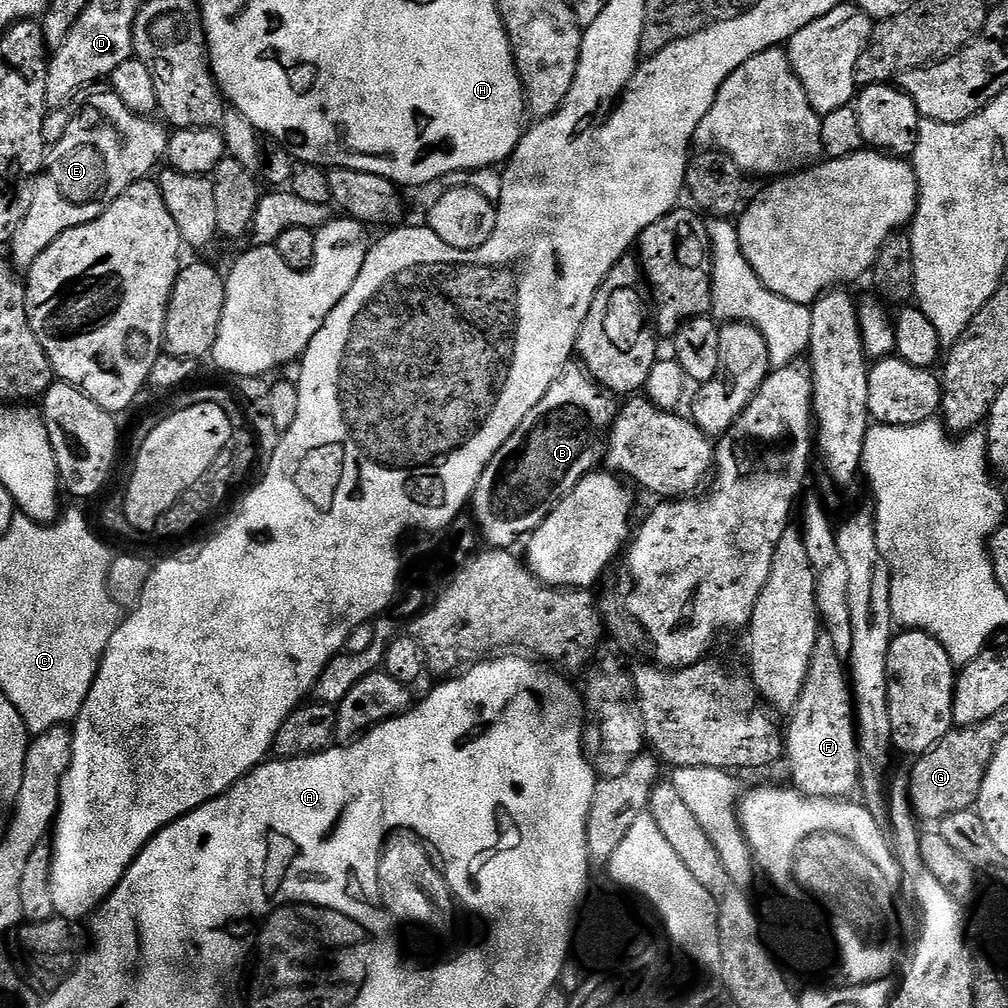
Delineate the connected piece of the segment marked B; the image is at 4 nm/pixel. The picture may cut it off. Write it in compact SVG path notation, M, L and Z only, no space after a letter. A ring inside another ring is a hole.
M579 363L565 364L558 378L554 378L550 390L546 390L542 402L538 402L538 406L534 406L534 410L530 410L526 418L522 418L518 430L514 430L514 434L506 438L498 454L490 458L490 462L484 467L482 478L472 491L470 512L476 515L475 527L479 535L483 539L485 536L491 547L508 550L513 547L515 540L523 541L570 494L570 490L578 486L580 479L601 463L606 451L606 437L614 419L614 404L612 408L607 399L611 400Z

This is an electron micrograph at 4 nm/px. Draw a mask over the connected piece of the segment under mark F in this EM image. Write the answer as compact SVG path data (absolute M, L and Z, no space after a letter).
M821 634L816 639L802 692L798 694L798 702L794 702L787 720L788 728L786 724L783 738L786 745L786 761L788 760L788 768L792 771L791 783L805 796L847 797L847 792L857 787L862 757L856 731L850 676L846 671L845 661L838 654L838 650L834 650L832 640L827 634Z

